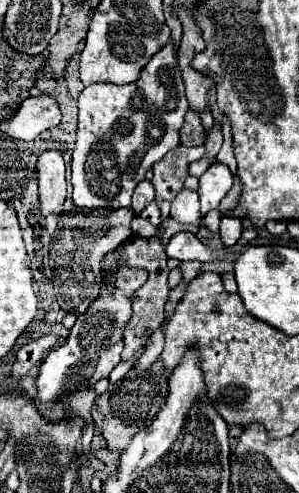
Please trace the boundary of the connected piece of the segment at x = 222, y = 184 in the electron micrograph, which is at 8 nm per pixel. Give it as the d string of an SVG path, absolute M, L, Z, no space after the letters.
M211 164L207 172L199 178L199 202L201 202L201 216L209 210L217 208L219 202L225 198L229 188L233 186L233 174L225 164Z

